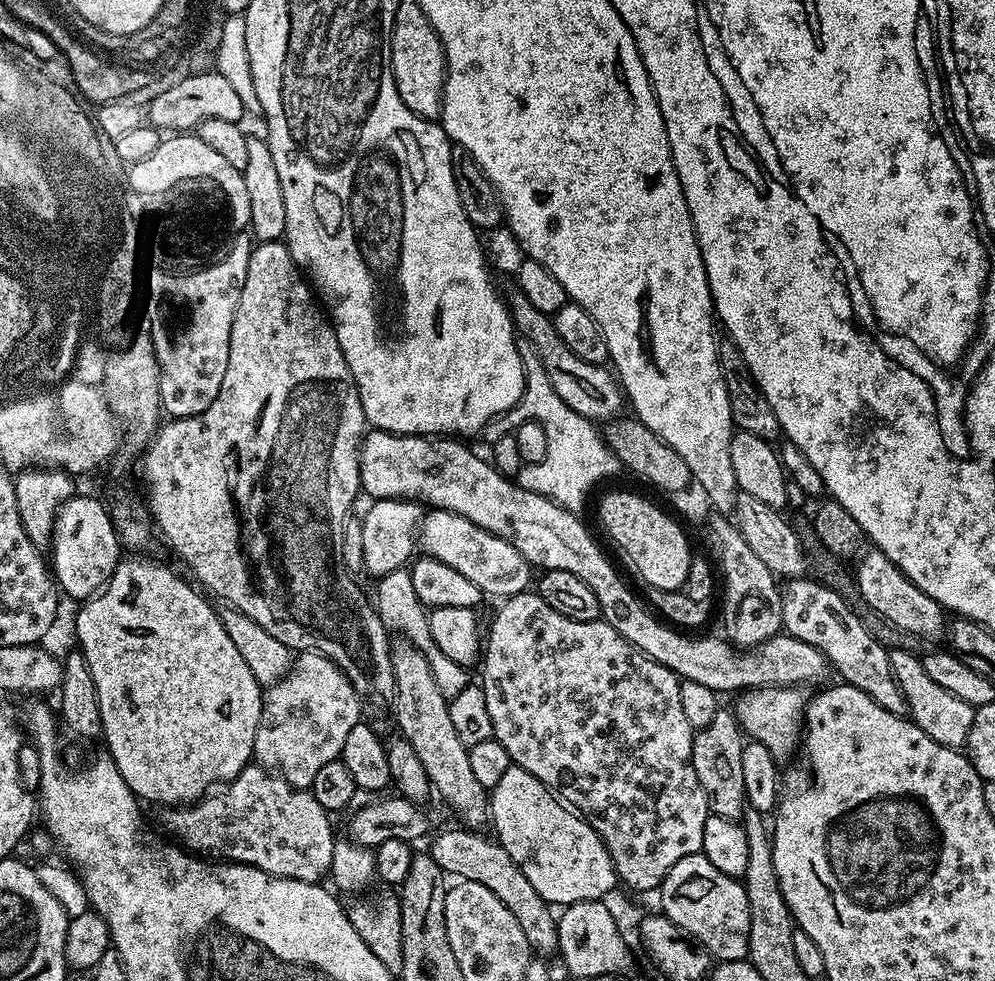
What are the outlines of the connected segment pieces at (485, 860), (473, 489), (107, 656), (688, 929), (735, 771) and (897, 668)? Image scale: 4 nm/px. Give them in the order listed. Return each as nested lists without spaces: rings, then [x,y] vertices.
[[[463,826],[455,827],[448,828],[445,832],[442,832],[443,830],[436,832],[438,834],[430,845],[434,862],[438,862],[438,866],[442,866],[442,870],[449,877],[456,876],[452,878],[478,882],[486,886],[486,890],[493,892],[502,901],[502,906],[506,906],[510,914],[518,918],[518,926],[522,926],[522,934],[526,934],[526,942],[533,953],[544,958],[548,958],[551,952],[553,955],[560,947],[556,933],[556,920],[548,913],[551,912],[550,906],[540,897],[538,890],[530,886],[526,874],[522,874],[514,858],[510,858],[510,854],[506,854],[504,847],[495,839],[487,840],[486,837],[480,836],[484,834],[479,831],[469,830]]]
[[[379,430],[365,431],[364,441],[360,443],[360,487],[363,495],[372,500],[415,500],[421,505],[441,508],[454,514],[462,514],[474,522],[474,526],[482,526],[482,530],[490,530],[498,538],[510,542],[522,558],[526,558],[536,570],[566,570],[566,574],[575,574],[594,590],[594,598],[598,598],[600,614],[605,624],[610,625],[626,642],[630,642],[642,654],[656,660],[669,668],[681,680],[702,682],[702,686],[710,686],[717,694],[751,690],[754,688],[790,688],[793,686],[823,685],[824,679],[830,676],[828,659],[810,642],[802,642],[787,634],[771,636],[766,642],[757,644],[747,650],[733,646],[727,639],[716,636],[700,636],[704,634],[685,634],[673,625],[665,622],[659,615],[648,616],[649,609],[645,601],[640,600],[624,585],[622,577],[616,573],[608,556],[596,545],[594,537],[579,519],[577,513],[567,512],[565,508],[547,500],[542,494],[534,494],[526,490],[515,479],[503,476],[496,465],[484,460],[476,452],[467,448],[467,443],[456,438],[429,438],[427,436],[397,436],[394,432]]]
[[[121,559],[120,565],[108,579],[107,584],[90,600],[83,601],[76,612],[76,640],[78,651],[84,655],[90,674],[94,678],[94,686],[98,690],[98,706],[100,707],[100,727],[102,740],[108,743],[107,755],[111,756],[116,769],[126,778],[126,786],[141,801],[153,800],[163,806],[183,806],[193,803],[217,786],[227,785],[253,759],[254,738],[258,730],[262,686],[250,674],[250,666],[242,659],[242,654],[230,642],[230,634],[226,634],[226,626],[222,626],[219,611],[211,608],[191,583],[187,584],[176,572],[171,572],[164,564],[155,564],[152,560]]]
[[[703,854],[687,856],[672,867],[670,874],[666,874],[658,889],[659,896],[659,911],[667,916],[670,922],[674,922],[681,933],[687,934],[699,944],[709,956],[720,962],[742,960],[747,957],[750,938],[750,902],[746,898],[743,883],[737,877],[722,874],[722,870],[718,870],[718,866],[714,866],[714,862],[710,862]]]
[[[720,707],[710,721],[710,726],[699,729],[692,737],[692,765],[698,782],[702,782],[702,794],[706,794],[709,813],[718,818],[739,821],[746,807],[742,786],[742,750],[746,743],[735,711]]]
[[[891,649],[888,654],[892,680],[898,684],[908,703],[907,715],[934,742],[947,748],[963,749],[968,742],[970,726],[976,709],[970,707],[962,698],[954,698],[950,690],[942,690],[938,682],[933,682],[928,673],[929,665],[916,657],[915,651]]]

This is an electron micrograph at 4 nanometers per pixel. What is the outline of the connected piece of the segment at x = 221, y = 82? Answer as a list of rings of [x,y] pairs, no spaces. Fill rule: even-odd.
[[[218,71],[194,74],[173,86],[166,94],[154,98],[146,107],[146,120],[153,128],[163,130],[168,134],[184,134],[194,130],[203,120],[222,118],[226,122],[240,124],[244,110],[242,99],[238,93],[222,78]]]

